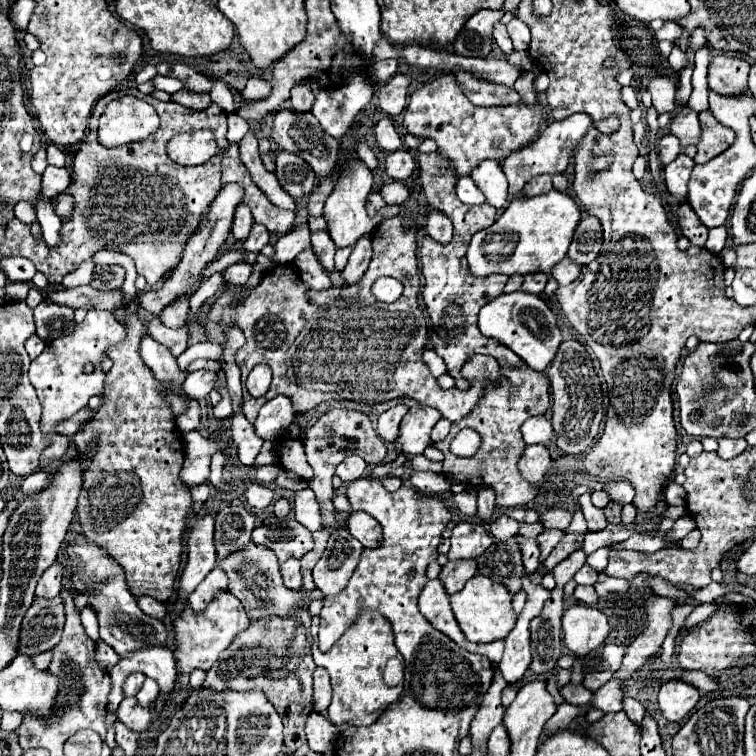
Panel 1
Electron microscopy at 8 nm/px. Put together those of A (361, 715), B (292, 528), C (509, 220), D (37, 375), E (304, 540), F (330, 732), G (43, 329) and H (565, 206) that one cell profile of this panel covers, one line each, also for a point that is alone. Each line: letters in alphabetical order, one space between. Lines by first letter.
A
B E
C H
D
F
G

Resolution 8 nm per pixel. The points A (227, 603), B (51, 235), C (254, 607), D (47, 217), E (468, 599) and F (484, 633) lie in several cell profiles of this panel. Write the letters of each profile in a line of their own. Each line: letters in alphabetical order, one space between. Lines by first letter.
A
B D
C
E F

